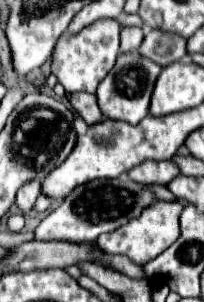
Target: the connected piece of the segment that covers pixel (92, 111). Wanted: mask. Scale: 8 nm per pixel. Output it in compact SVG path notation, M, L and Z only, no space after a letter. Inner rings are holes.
M70 93L70 95L68 95L68 101L72 103L74 111L76 111L88 125L94 125L94 123L98 123L98 121L104 119L104 115L102 115L102 111L100 111L100 107L98 107L98 103L96 103L96 95L92 95L92 93L80 93L80 95Z

